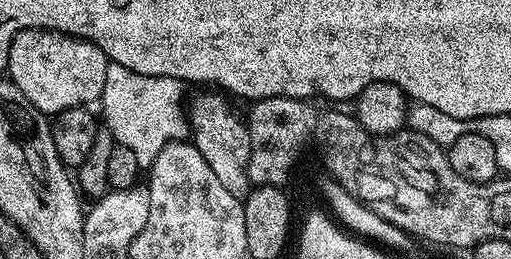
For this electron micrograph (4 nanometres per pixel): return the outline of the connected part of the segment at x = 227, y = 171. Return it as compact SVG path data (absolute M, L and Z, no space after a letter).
M204 91L200 97L188 105L188 129L191 129L194 146L204 155L208 167L220 179L220 184L231 195L244 199L251 191L248 175L248 159L250 158L250 131L245 120L238 118L238 113L225 101L225 96L214 91Z

